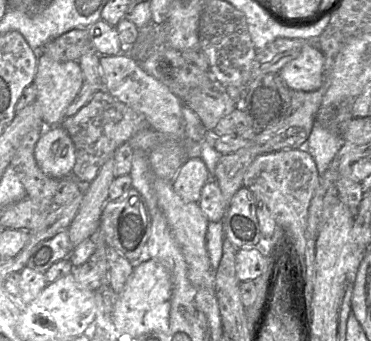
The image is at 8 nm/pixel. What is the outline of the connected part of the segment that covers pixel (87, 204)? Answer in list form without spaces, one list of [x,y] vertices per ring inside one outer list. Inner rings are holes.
[[[111,157],[95,179],[84,187],[79,210],[67,229],[72,249],[90,239],[99,228],[101,213],[108,201],[109,187],[115,179],[113,171],[114,159]]]

